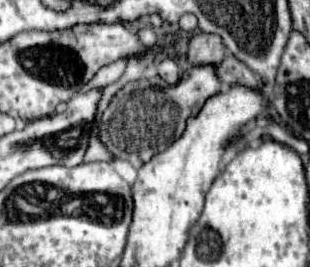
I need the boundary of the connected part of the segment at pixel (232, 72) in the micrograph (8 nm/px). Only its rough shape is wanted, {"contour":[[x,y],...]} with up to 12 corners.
{"contour":[[234,56],[216,66],[222,90],[232,84],[256,88],[260,76]]}

